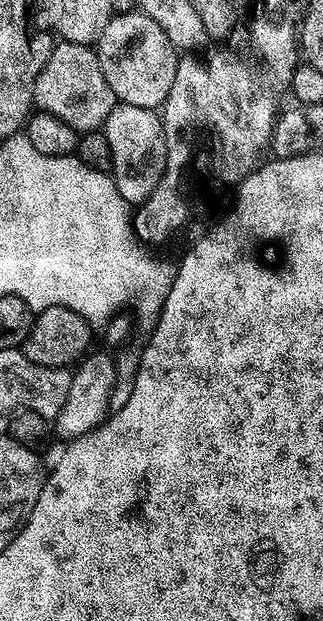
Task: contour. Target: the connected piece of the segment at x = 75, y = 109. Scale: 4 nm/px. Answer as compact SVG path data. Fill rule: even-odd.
M62 41L52 46L51 55L35 86L35 107L38 110L61 117L73 130L86 133L102 128L116 102L113 89L109 89L109 81L105 81L105 73L101 73L99 52L94 46Z

